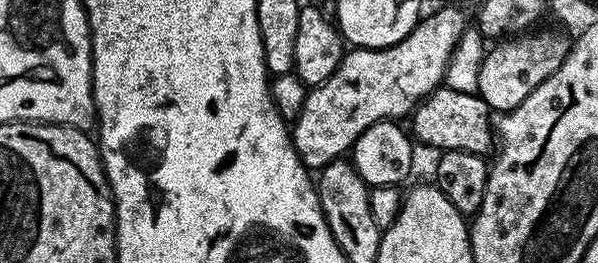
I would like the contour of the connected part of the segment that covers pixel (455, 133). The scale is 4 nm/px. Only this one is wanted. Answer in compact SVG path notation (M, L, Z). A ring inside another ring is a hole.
M442 85L430 95L426 95L413 108L412 119L411 135L418 144L426 143L429 147L441 147L442 152L466 151L482 157L488 156L494 150L495 127L491 122L491 112L489 106L476 93L459 93Z

